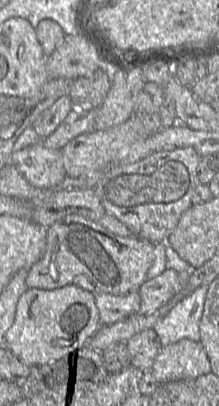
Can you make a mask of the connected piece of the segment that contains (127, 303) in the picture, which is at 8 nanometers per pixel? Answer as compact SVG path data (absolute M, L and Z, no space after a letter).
M138 290L125 295L94 294L103 325L112 325L138 313L141 299Z

